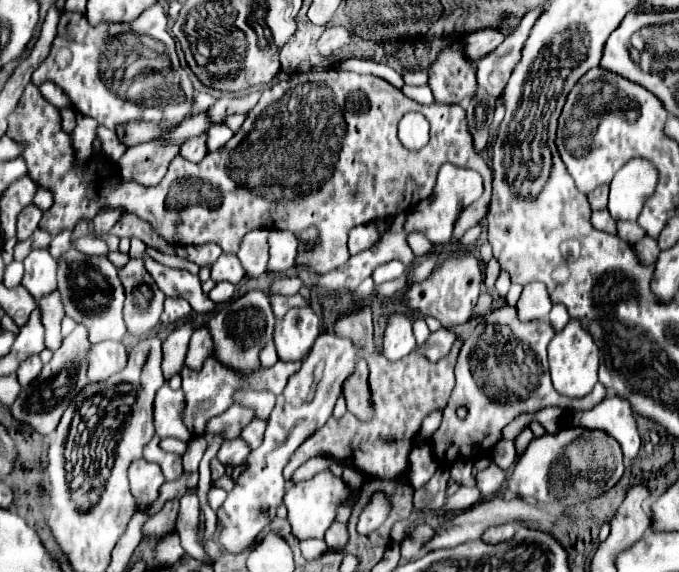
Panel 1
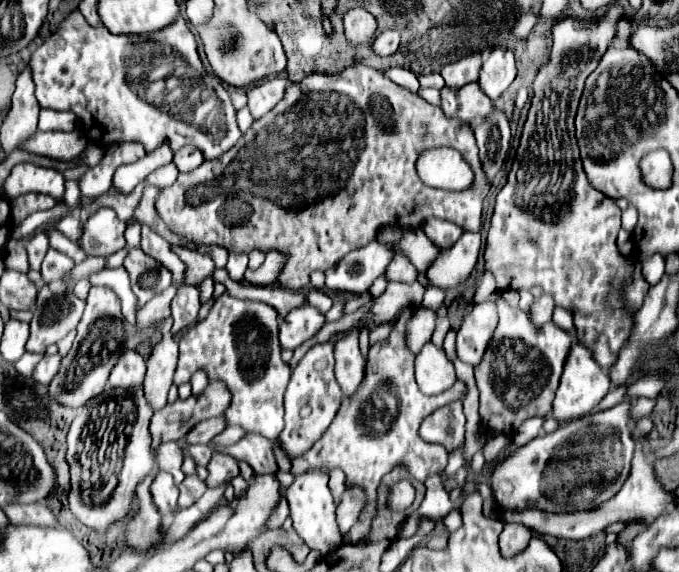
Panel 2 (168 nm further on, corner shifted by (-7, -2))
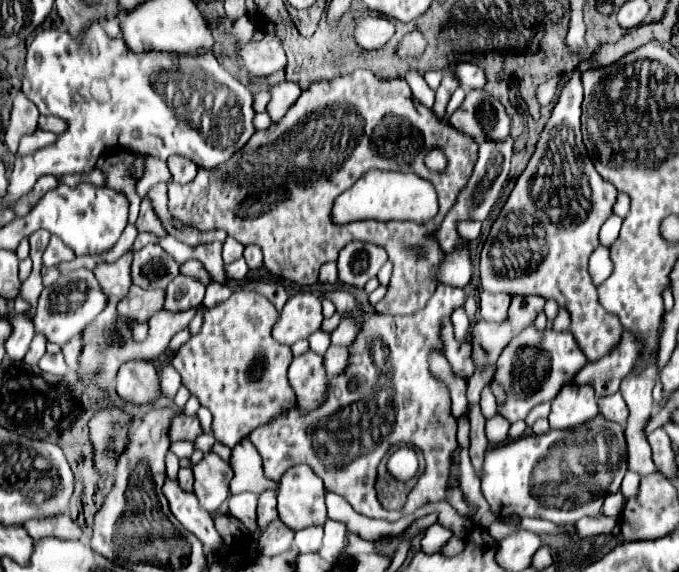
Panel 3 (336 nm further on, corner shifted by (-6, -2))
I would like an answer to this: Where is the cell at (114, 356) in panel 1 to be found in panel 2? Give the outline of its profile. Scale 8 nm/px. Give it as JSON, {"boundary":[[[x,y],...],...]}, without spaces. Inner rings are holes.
{"boundary":[[[137,350],[125,352],[109,376],[111,388],[141,386],[143,380],[145,380],[145,358]]]}

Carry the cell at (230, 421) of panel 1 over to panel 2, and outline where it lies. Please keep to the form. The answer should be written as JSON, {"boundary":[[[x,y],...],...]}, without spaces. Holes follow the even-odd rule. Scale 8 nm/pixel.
{"boundary":[[[217,416],[217,418],[205,420],[201,424],[195,424],[189,430],[189,434],[185,436],[185,442],[187,444],[207,444],[213,436],[217,436],[223,430],[225,430],[225,418],[223,416]]]}

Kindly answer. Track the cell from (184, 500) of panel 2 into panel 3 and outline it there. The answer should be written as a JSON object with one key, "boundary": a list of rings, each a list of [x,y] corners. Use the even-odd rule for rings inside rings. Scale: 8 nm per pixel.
{"boundary":[[[180,468],[178,472],[178,484],[180,488],[184,488],[186,492],[192,492],[192,484],[194,484],[194,476],[192,476],[192,468]]]}

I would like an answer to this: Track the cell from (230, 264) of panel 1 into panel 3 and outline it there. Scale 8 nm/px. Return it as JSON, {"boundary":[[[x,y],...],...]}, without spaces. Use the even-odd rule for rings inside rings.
{"boundary":[[[226,238],[226,242],[224,242],[224,262],[226,264],[232,264],[234,260],[242,258],[242,252],[244,252],[244,246],[240,246],[240,242]]]}

